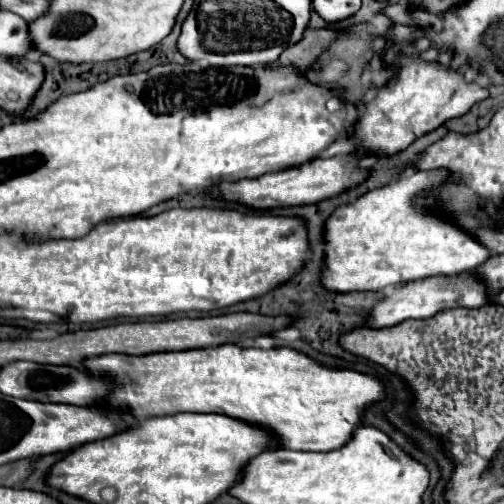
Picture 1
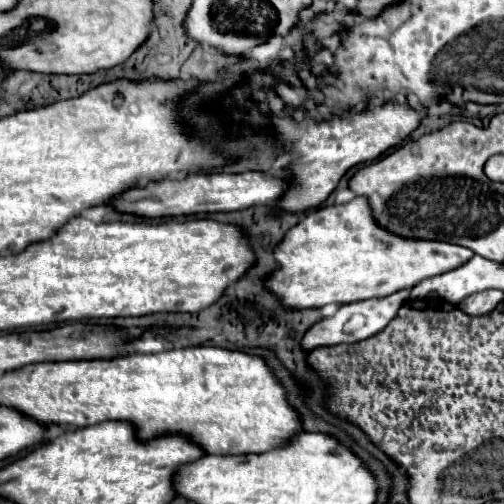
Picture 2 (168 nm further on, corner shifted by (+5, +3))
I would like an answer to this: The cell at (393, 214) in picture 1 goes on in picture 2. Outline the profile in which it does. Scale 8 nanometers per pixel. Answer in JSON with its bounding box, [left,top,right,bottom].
[270,196,468,308]

